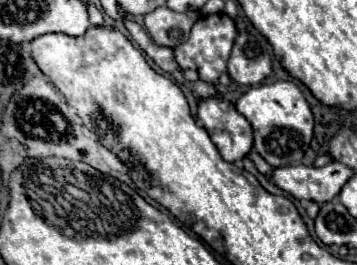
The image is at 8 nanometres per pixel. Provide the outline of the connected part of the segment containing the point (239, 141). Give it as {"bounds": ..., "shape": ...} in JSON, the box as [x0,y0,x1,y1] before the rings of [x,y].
{"bounds":[198,96,252,162],"shape":[[[220,96],[202,98],[198,102],[198,120],[212,136],[212,142],[226,162],[242,160],[250,152],[252,126],[232,102]]]}

